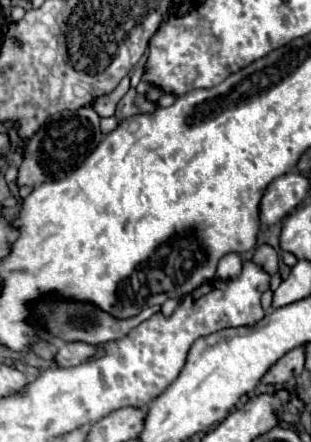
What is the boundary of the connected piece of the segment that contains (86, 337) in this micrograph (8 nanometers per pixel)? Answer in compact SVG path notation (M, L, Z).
M44 301L34 309L34 319L42 319L48 327L48 333L52 339L68 339L68 341L84 341L84 343L108 343L114 339L122 339L122 335L128 335L138 323L150 319L150 315L158 313L160 307L146 307L140 315L132 319L114 319L108 313L102 313L94 305L88 303L68 303L68 301Z

